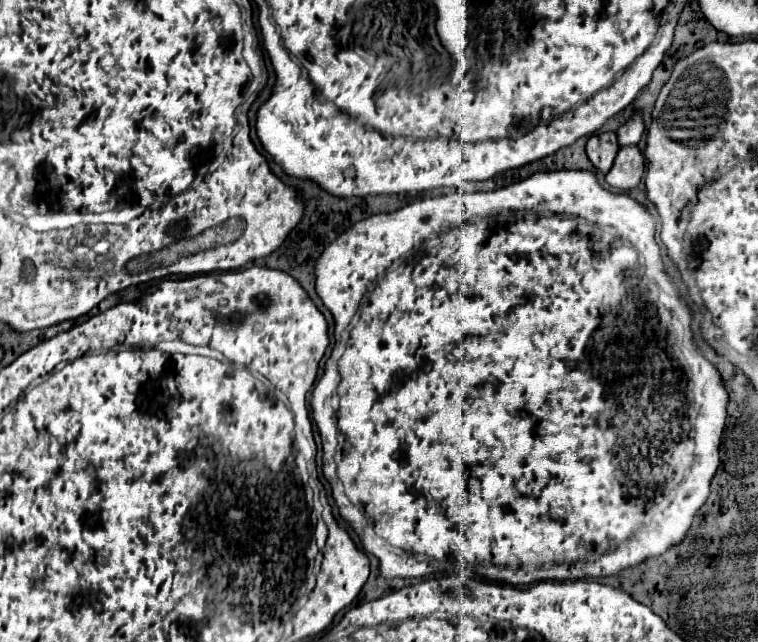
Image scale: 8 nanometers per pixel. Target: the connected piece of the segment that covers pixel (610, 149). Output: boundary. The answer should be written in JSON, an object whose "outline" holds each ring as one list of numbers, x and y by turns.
{"outline":[[606,132,600,136,592,136,586,144,586,152,590,162,594,164,594,168,602,174,606,174,612,168,612,162,616,158,618,152,618,144,616,144,616,134,614,132]]}

